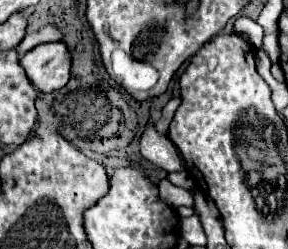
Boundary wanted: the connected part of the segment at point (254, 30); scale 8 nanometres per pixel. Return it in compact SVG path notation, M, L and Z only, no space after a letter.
M239 17L235 21L235 33L239 33L239 35L251 35L251 37L247 37L251 41L251 45L255 45L255 47L261 45L263 29L257 25L257 21L253 21L249 17Z

